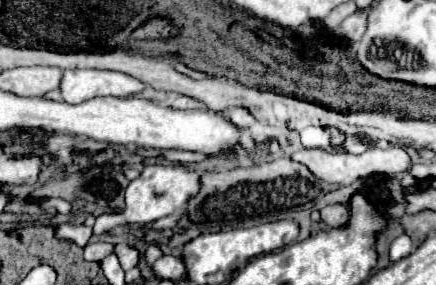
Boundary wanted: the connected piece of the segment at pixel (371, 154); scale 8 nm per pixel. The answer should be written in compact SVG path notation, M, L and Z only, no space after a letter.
M388 146L388 148L370 148L362 154L350 154L342 150L322 150L322 148L302 148L292 154L294 162L304 164L318 180L338 184L338 186L348 186L354 180L364 180L372 174L400 174L410 170L412 158L402 146Z

